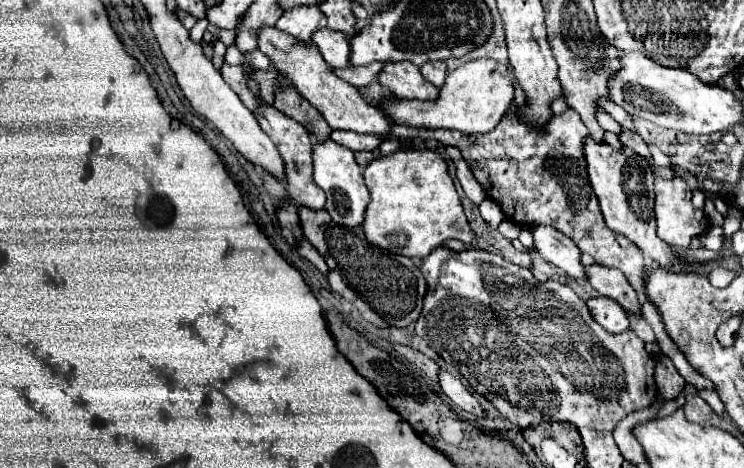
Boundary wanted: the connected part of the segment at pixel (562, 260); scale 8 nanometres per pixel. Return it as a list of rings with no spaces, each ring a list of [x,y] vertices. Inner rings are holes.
[[[534,225],[526,227],[534,237],[534,249],[558,269],[568,273],[570,277],[584,277],[584,265],[580,263],[580,251],[566,235],[558,233],[554,227],[548,225]]]

